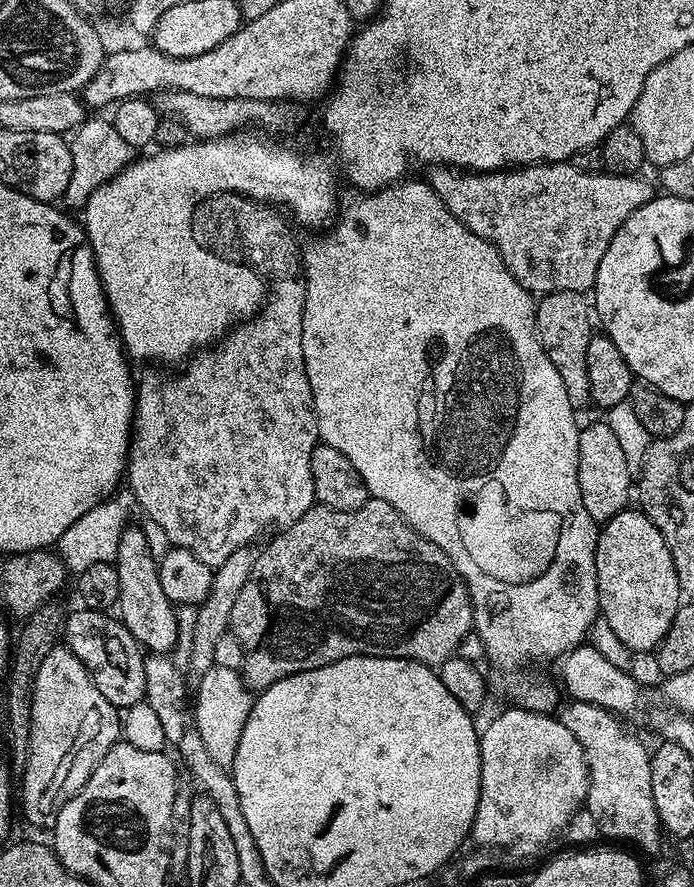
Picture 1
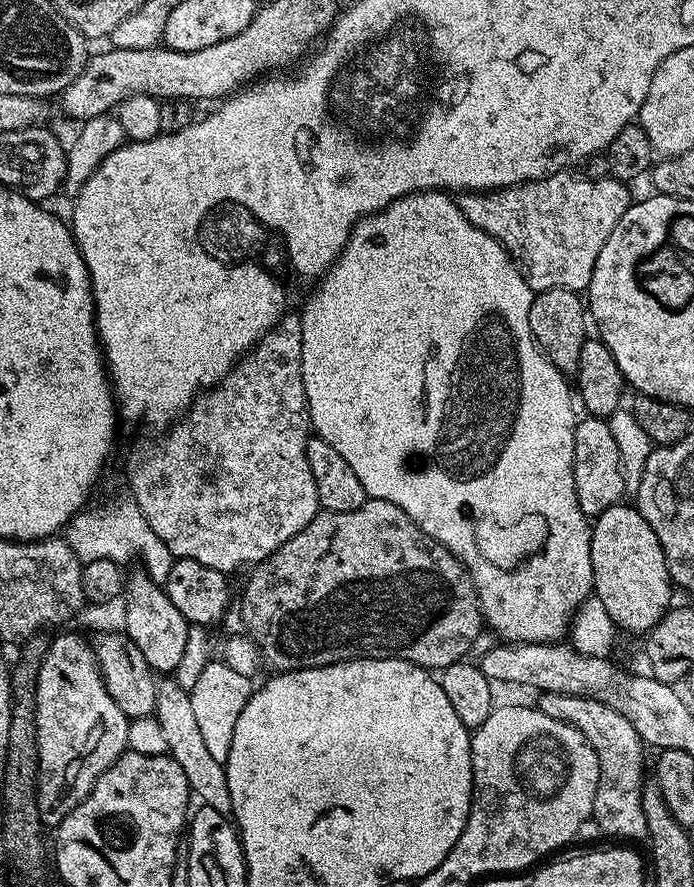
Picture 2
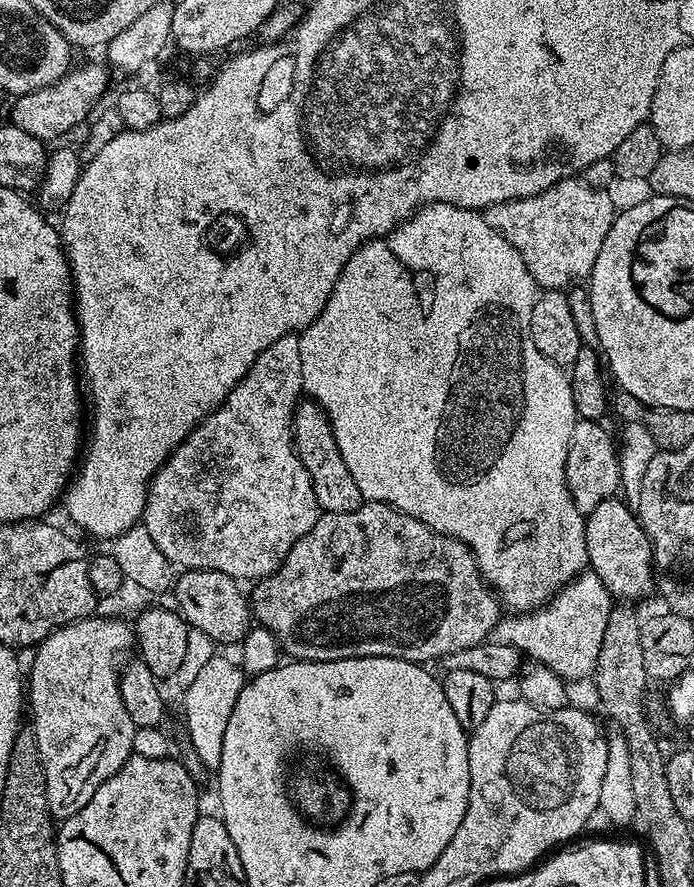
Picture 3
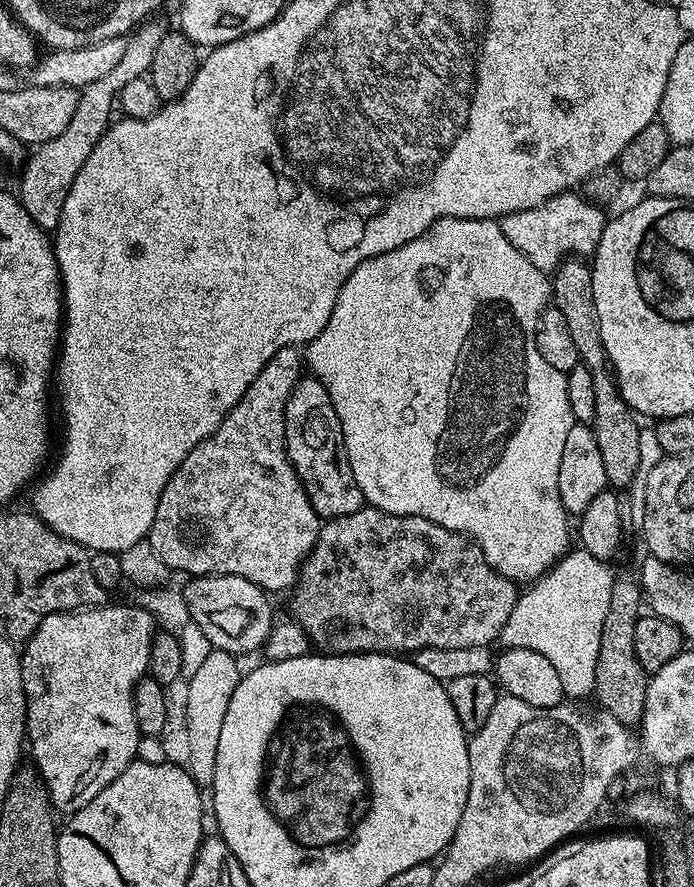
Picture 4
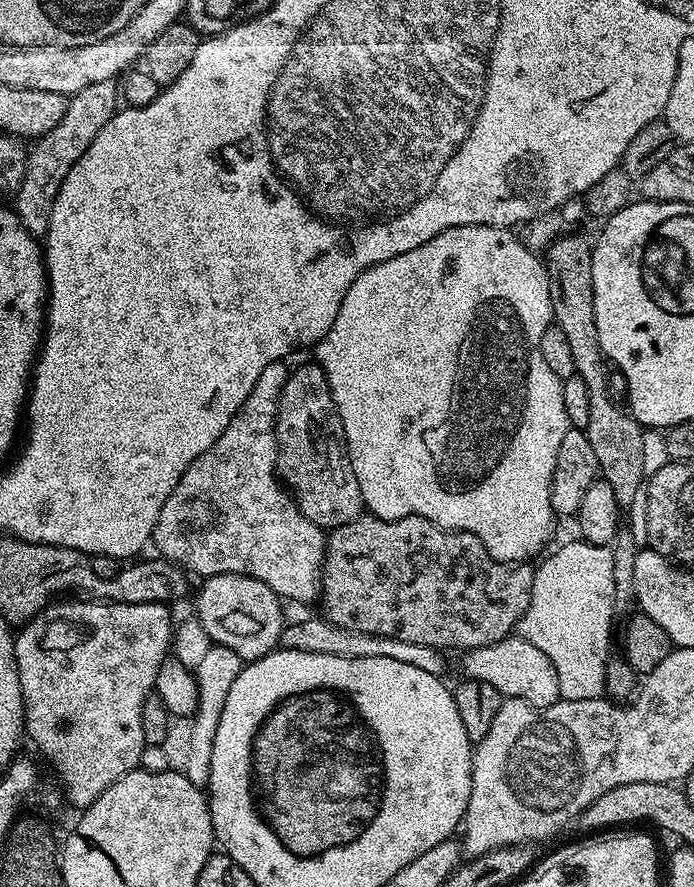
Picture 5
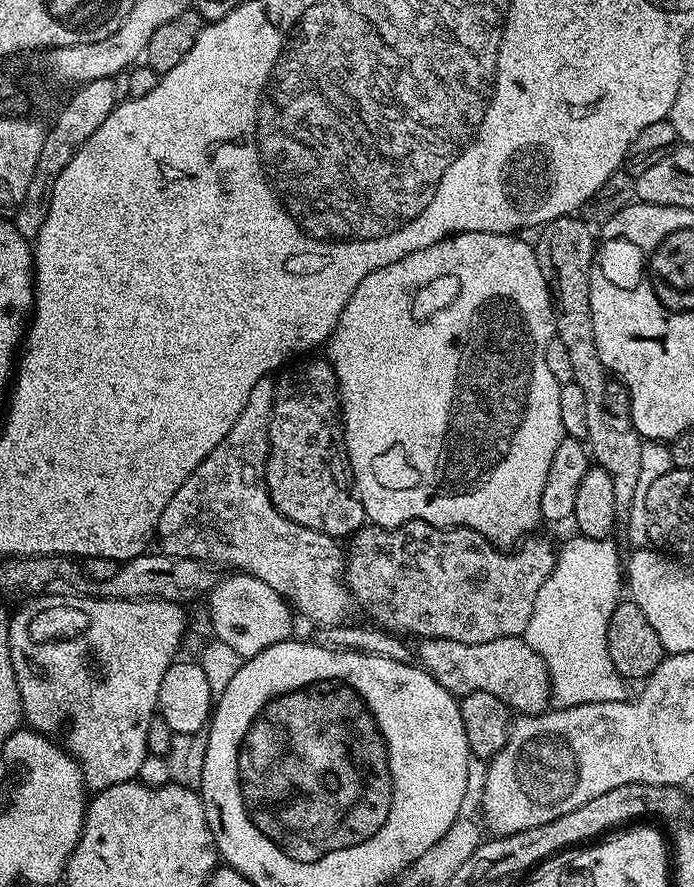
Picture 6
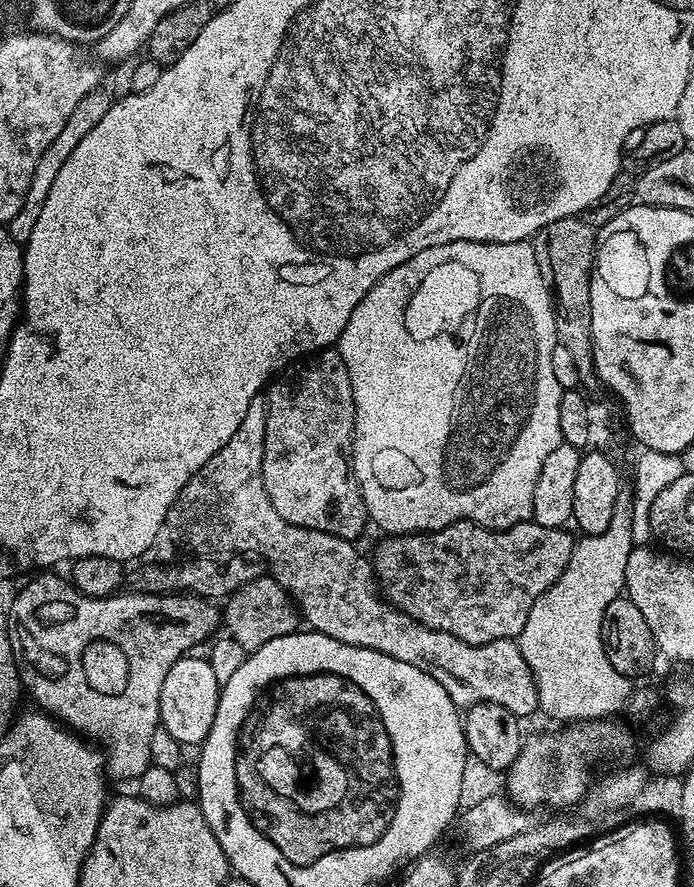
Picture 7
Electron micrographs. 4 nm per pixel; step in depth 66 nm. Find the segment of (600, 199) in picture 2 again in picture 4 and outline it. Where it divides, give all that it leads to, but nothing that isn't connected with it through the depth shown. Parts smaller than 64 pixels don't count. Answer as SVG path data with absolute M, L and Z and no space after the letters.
M569 190L552 196L542 206L499 217L498 223L510 246L522 250L538 270L552 274L569 258L588 258L595 253L606 223L604 212L601 205L585 200L579 191Z

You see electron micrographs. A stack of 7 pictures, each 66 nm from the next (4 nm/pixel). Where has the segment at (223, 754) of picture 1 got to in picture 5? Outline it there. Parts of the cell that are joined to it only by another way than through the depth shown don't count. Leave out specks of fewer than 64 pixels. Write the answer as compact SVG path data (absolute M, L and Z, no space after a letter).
M212 644L203 661L199 663L194 675L198 690L198 706L190 720L188 728L190 736L190 751L183 773L194 786L207 789L210 778L210 754L214 754L214 734L218 734L218 718L222 718L222 706L226 706L226 697L230 694L230 686L234 686L234 678L244 669L245 661L232 648L221 644Z

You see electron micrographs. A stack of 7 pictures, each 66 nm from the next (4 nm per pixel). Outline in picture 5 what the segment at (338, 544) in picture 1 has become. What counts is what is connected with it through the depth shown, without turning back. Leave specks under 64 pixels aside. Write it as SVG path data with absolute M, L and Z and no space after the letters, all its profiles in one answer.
M362 514L327 533L318 604L324 607L325 620L346 630L421 643L439 650L485 648L513 635L520 616L530 606L533 571L528 562L510 565L496 560L469 532L440 528L421 516L383 520Z

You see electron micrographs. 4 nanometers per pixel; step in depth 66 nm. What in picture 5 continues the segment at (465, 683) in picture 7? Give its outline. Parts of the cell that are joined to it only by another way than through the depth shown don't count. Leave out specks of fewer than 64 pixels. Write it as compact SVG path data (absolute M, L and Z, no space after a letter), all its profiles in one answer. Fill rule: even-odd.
M284 362L271 364L266 366L266 370L262 370L262 374L258 374L258 382L254 382L254 390L250 390L250 398L246 398L246 402L242 402L242 406L230 422L230 426L226 426L226 430L222 430L222 438L218 438L218 442L214 442L214 446L210 446L210 450L206 450L206 454L199 456L182 474L182 478L178 478L178 486L174 486L174 490L170 490L170 498L166 498L166 502L162 506L162 514L158 514L158 522L152 531L151 543L154 548L156 544L157 550L160 551L157 553L163 559L183 568L185 573L197 572L200 578L218 574L242 574L250 578L258 578L258 582L266 582L266 586L270 586L270 590L274 590L277 596L285 601L297 600L300 604L308 604L311 600L313 603L320 594L320 570L324 567L326 532L325 529L319 528L314 522L310 522L310 518L306 518L299 512L295 500L286 491L285 485L277 479L276 411L282 394L282 386L290 371L289 365L286 365L287 363ZM518 634L506 637L505 640L494 642L485 648L469 648L463 653L464 656L464 673L463 675L470 680L485 680L490 682L490 686L494 686L494 690L500 692L501 697L509 700L525 700L530 706L542 708L550 704L555 704L561 699L558 690L558 674L554 674L554 666L550 662L550 658L546 658L546 654L542 654L542 650L538 650L538 646L526 642Z

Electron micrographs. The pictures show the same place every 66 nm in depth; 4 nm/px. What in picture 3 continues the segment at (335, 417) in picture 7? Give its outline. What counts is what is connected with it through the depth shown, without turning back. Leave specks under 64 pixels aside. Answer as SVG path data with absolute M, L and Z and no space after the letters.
M311 398L301 399L300 403L296 405L296 413L292 416L292 443L302 466L306 466L306 474L310 474L310 482L314 486L314 498L323 511L349 512L358 510L358 506L365 503L362 490L358 490L358 482L354 482L350 470L346 466L342 449L338 446L338 442L334 442L334 434L328 416L324 409Z

